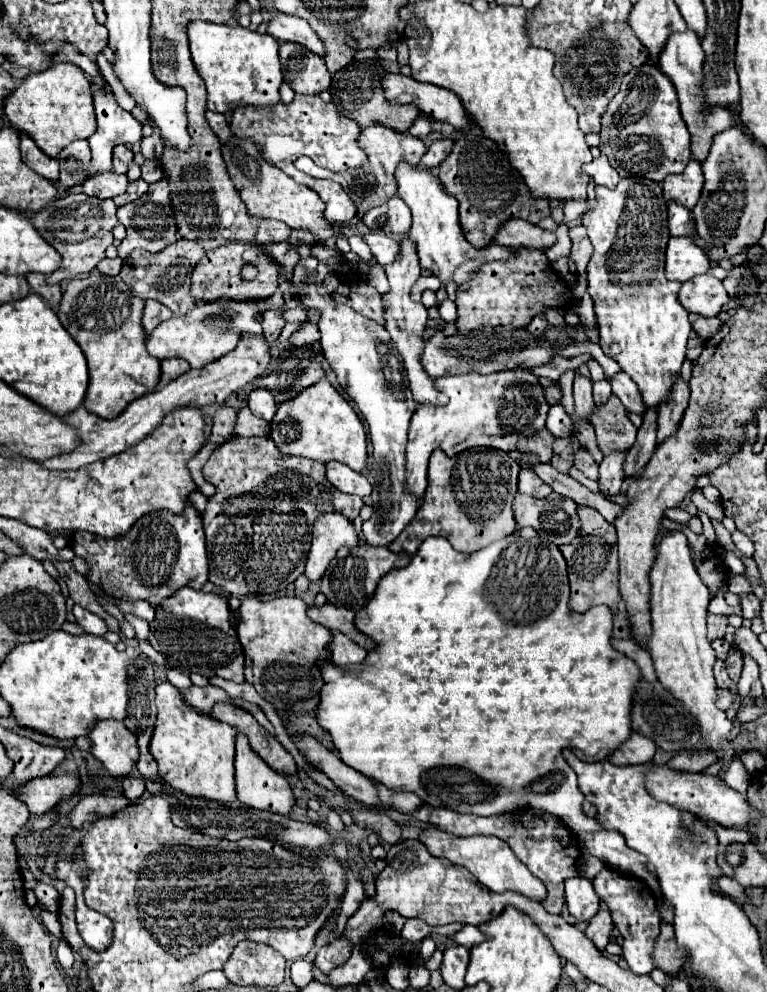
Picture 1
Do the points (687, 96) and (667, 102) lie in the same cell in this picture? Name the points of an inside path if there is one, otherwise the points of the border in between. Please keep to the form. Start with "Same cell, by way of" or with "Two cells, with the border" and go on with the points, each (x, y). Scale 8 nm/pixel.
Two cells, with the border (656, 61), (660, 70), (670, 77), (672, 84), (676, 87), (680, 112), (691, 135), (691, 159)

